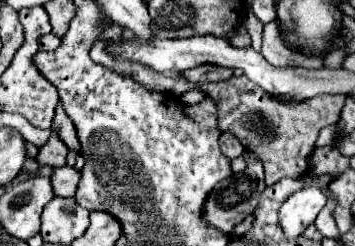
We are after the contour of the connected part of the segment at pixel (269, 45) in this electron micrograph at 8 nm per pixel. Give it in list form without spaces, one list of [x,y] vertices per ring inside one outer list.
[[[267,22],[263,26],[261,53],[273,66],[305,66],[305,68],[321,68],[325,56],[305,56],[291,52],[281,42],[279,22]]]

